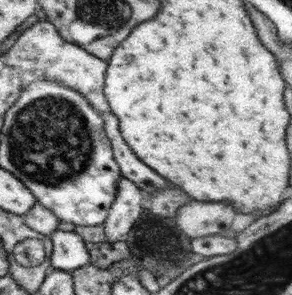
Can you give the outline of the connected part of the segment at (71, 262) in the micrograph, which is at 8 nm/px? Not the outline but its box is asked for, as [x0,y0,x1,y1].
[48,229,90,273]

